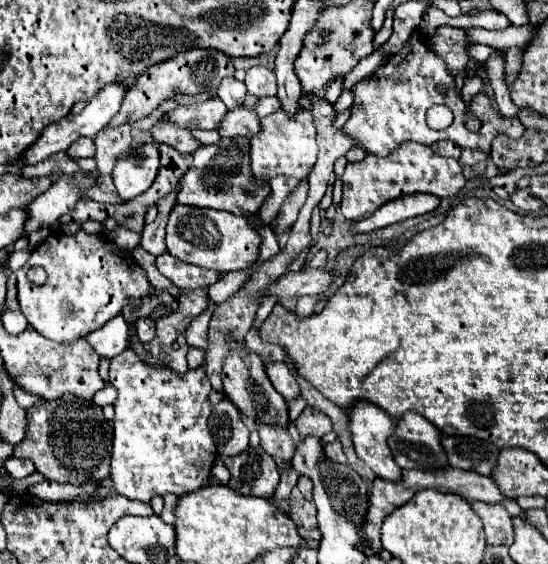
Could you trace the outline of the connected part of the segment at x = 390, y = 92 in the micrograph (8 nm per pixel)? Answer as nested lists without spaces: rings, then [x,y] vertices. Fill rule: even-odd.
[[[415,28],[401,48],[401,52],[385,58],[385,62],[359,80],[353,88],[353,104],[351,104],[351,116],[343,126],[343,132],[347,132],[355,146],[365,148],[367,152],[375,156],[389,156],[399,144],[407,140],[415,140],[419,144],[431,146],[433,142],[439,140],[455,140],[463,148],[473,148],[473,150],[491,150],[491,140],[495,138],[495,132],[507,132],[507,136],[521,136],[525,132],[525,126],[517,116],[503,116],[495,108],[495,104],[489,100],[485,92],[479,92],[471,100],[471,112],[477,114],[477,118],[483,122],[479,132],[469,132],[463,126],[463,114],[465,114],[465,102],[461,92],[455,86],[453,74],[447,68],[445,60],[435,54],[435,50],[427,44],[427,40],[421,36],[419,28]],[[437,86],[447,88],[447,96],[441,96],[437,92]],[[435,104],[445,104],[453,112],[453,124],[445,130],[431,130],[425,122],[425,112],[427,108]],[[395,134],[403,140],[395,140]]]

